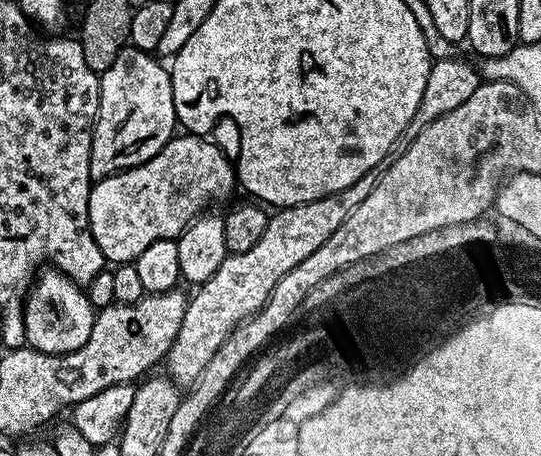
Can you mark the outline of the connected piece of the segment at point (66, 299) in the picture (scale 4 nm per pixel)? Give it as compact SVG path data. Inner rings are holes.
M55 268L45 270L48 271L35 279L24 300L24 341L43 354L69 354L90 340L97 311L93 310L87 293L75 282Z

